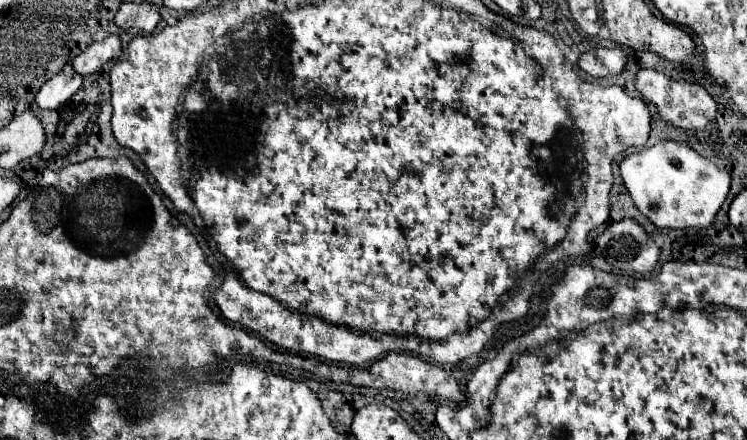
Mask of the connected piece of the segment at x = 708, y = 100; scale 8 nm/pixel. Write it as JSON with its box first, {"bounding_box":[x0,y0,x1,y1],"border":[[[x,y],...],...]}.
{"bounding_box":[635,69,717,129],"border":[[[641,69],[635,77],[635,87],[637,91],[643,95],[643,99],[651,101],[657,109],[659,115],[681,129],[703,129],[707,127],[717,113],[717,103],[715,99],[697,83],[689,83],[689,81],[675,81],[655,69]]]}

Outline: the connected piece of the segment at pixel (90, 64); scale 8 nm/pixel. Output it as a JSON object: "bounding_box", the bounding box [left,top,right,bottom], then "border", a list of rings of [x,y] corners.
{"bounding_box":[71,35,123,75],"border":[[[109,35],[107,39],[103,39],[99,43],[91,43],[91,47],[87,47],[87,51],[83,51],[83,55],[77,55],[71,61],[71,65],[79,75],[89,75],[89,73],[95,73],[97,69],[101,69],[107,61],[119,59],[121,55],[123,55],[121,37]]]}

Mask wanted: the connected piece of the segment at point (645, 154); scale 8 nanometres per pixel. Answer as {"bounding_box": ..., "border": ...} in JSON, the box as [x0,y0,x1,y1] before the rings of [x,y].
{"bounding_box":[619,141,731,229],"border":[[[659,141],[653,147],[631,153],[619,167],[635,207],[659,229],[709,227],[731,187],[731,175],[727,171],[679,141]]]}

